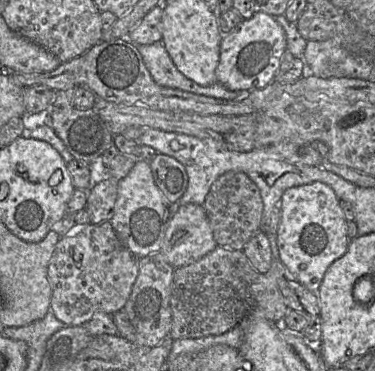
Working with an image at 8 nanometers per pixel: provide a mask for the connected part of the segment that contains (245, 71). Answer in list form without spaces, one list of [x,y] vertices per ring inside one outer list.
[[[255,12],[220,43],[219,63],[216,68],[217,82],[229,90],[262,89],[276,79],[283,54],[287,51],[285,31],[275,17],[264,12]]]

